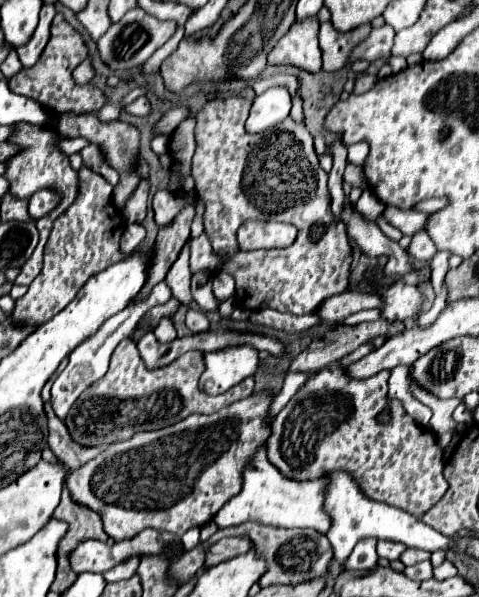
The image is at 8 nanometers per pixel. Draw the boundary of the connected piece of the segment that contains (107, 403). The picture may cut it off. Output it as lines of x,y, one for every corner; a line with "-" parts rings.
124,339
112,353
110,369
104,379
96,381
76,399
68,417
64,419
72,439
80,445
110,445
120,439
130,439
138,429
158,429
160,425
174,425
192,413
214,413
234,401
246,399
254,391
254,379
244,379
234,389
222,395
206,395
198,389
200,351
188,351
172,361
168,367
150,371
146,369
138,347
132,339

